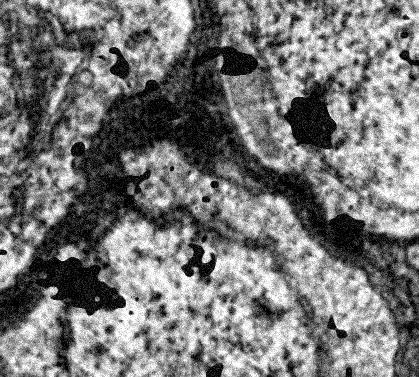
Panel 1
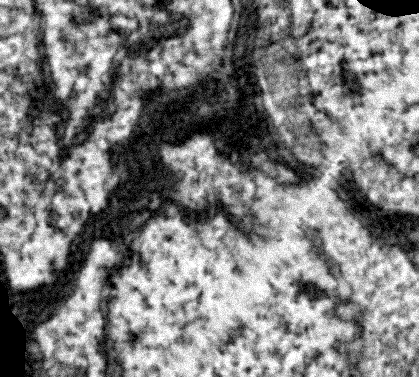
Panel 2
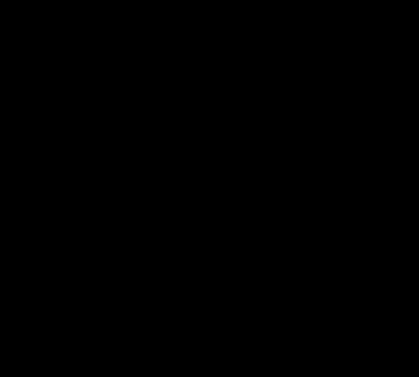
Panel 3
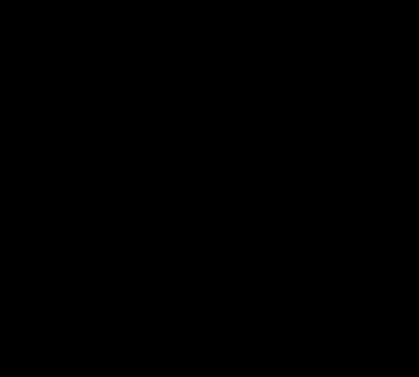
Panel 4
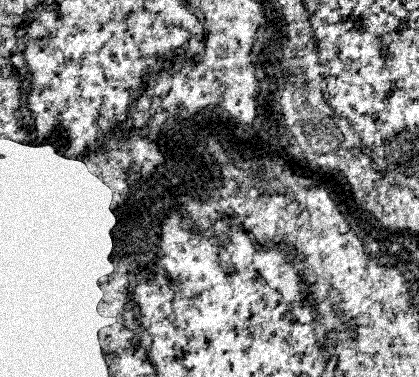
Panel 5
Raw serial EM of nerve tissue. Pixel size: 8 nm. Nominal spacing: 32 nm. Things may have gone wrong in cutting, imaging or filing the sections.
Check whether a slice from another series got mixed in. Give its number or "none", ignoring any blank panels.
none

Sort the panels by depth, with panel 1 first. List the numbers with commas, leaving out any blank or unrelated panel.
1, 2, 5

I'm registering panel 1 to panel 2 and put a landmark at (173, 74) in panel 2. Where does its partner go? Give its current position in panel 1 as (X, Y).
(138, 84)

